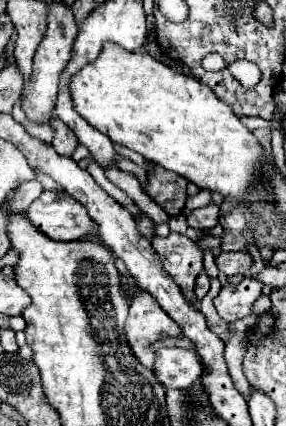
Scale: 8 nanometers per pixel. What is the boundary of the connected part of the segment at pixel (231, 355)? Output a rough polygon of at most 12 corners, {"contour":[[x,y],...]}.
{"contour":[[247,333],[229,336],[224,357],[236,389],[248,398],[242,369]]}

